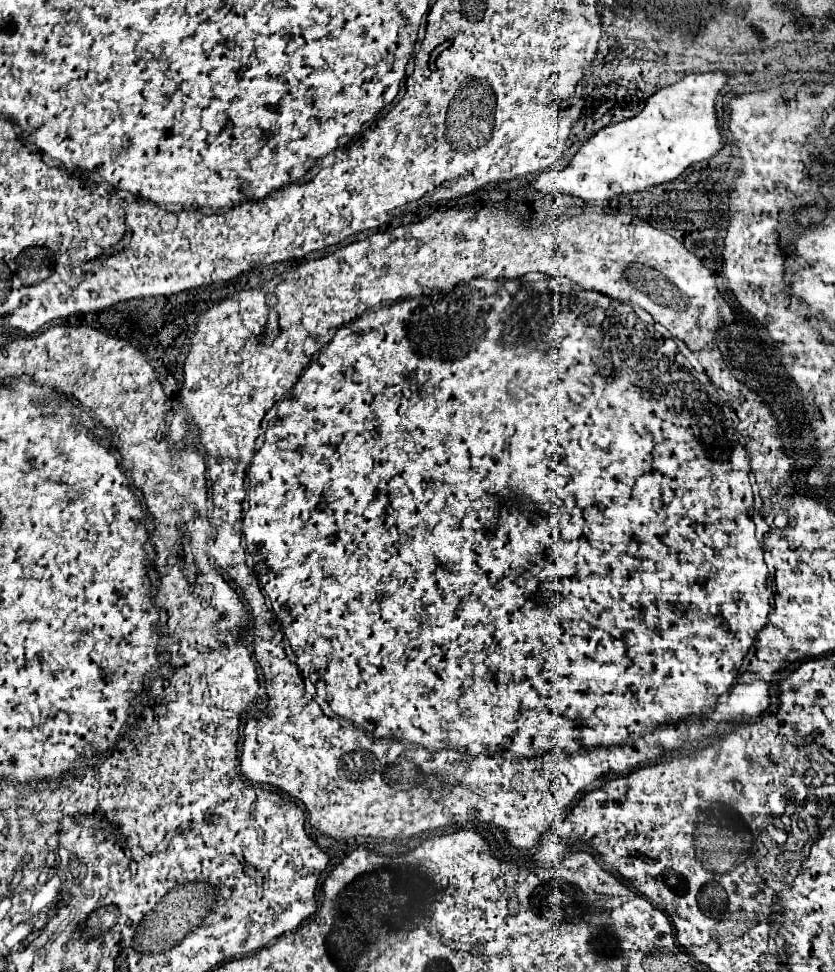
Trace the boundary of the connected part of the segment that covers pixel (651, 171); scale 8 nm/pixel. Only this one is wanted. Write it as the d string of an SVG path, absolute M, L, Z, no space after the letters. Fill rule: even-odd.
M687 74L683 80L657 90L643 110L619 124L601 128L563 170L537 176L535 190L565 192L585 202L609 202L619 196L667 184L695 162L711 158L721 148L715 118L715 96L725 86L725 74Z

